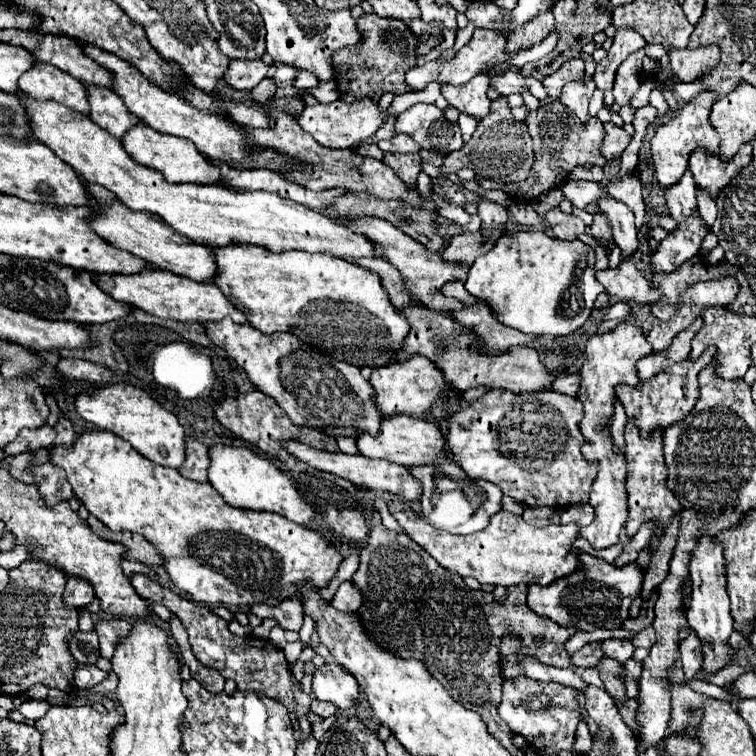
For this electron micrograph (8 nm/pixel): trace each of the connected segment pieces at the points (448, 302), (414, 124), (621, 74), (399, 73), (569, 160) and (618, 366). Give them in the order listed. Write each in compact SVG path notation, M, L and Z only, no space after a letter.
M356 217L352 221L354 221L354 225L350 229L358 235L366 235L366 239L370 239L378 247L378 257L382 257L388 263L392 263L394 267L398 267L402 279L406 279L406 287L410 287L410 299L414 299L414 301L418 301L418 303L422 303L434 311L450 311L450 309L462 307L462 303L458 303L456 299L450 299L450 297L444 297L442 293L438 293L440 287L446 285L448 281L462 279L462 267L460 265L446 263L442 259L442 251L438 251L438 253L428 251L422 243L414 241L412 237L408 237L406 233L402 233L398 227L394 227L392 223L388 223L384 219Z
M418 103L400 113L396 119L396 131L410 135L422 149L436 151L440 155L452 153L464 145L458 123L448 121L444 111L436 105Z
M638 49L636 53L632 53L632 55L622 63L622 67L618 69L613 90L604 91L603 106L606 109L610 108L614 100L620 107L622 107L622 105L630 105L634 93L640 89L642 68L644 71L654 71L656 66L657 64L652 59L647 56L644 57L644 49Z
M378 15L360 17L358 29L364 41L334 53L334 69L336 69L340 99L346 103L356 103L358 99L364 99L364 97L380 101L384 93L402 95L406 91L404 75L410 67L416 65L418 39L412 35L406 23L398 19L380 19Z
M540 107L538 111L532 111L526 119L530 137L534 139L534 165L530 171L530 177L518 185L506 187L504 183L496 183L490 179L480 179L480 185L486 189L502 189L506 191L510 197L514 199L536 199L542 193L548 193L550 189L556 189L562 181L568 179L570 171L578 165L606 165L606 159L602 157L602 135L604 135L604 127L598 119L590 119L588 125L582 125L578 121L578 117L572 117L570 111L560 111L560 113L552 113L546 107Z
M620 323L612 333L608 335L594 335L586 343L586 361L580 369L580 389L578 389L578 401L584 405L584 419L580 421L580 431L584 435L584 457L598 467L598 475L590 489L588 503L596 511L596 519L592 525L582 527L580 535L590 541L594 549L606 549L618 543L620 529L624 527L628 519L628 505L626 505L626 461L620 451L614 449L612 435L610 435L610 419L614 415L614 387L624 383L628 387L636 387L638 373L636 373L636 361L650 355L652 347L646 341L646 335L640 327L630 323Z

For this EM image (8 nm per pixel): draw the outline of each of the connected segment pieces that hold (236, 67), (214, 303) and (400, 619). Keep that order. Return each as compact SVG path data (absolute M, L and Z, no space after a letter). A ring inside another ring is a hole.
M234 59L226 71L226 83L238 91L250 91L256 87L268 73L268 65L264 61L250 59Z
M144 267L134 275L98 275L94 277L110 297L130 303L136 309L142 309L150 315L158 315L160 319L176 319L176 321L220 321L230 317L234 323L246 323L246 315L238 311L214 283L196 283L186 277L178 277L170 271L162 271L156 267Z
M374 511L368 523L368 539L360 551L360 569L352 575L354 587L362 591L364 603L358 609L358 615L364 623L366 635L378 643L378 647L402 657L402 659L418 659L424 663L424 667L444 685L444 689L450 693L454 701L464 705L466 709L476 711L492 737L500 741L502 747L510 749L512 741L512 731L506 727L506 721L498 717L498 703L502 697L502 657L500 657L500 643L504 635L514 635L520 637L522 645L518 649L518 659L524 657L536 657L542 665L552 665L552 667L562 667L562 669L574 669L570 663L570 655L564 651L564 643L576 633L572 627L558 627L558 623L536 615L534 611L528 609L526 605L526 585L510 587L506 593L504 601L496 601L492 593L474 591L466 587L464 579L454 575L454 571L446 571L442 565L434 563L418 543L414 543L408 535L390 531L382 525L380 513Z

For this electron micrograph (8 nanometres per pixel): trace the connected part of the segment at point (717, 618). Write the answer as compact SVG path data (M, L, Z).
M700 537L696 549L692 551L690 561L690 579L692 579L692 603L686 611L688 625L696 631L702 641L702 671L708 675L718 673L728 667L734 655L734 649L728 645L732 635L732 615L730 615L730 599L726 595L726 577L724 577L724 555L718 541L710 537Z

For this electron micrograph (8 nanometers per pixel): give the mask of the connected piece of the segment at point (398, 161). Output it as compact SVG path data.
M390 153L390 155L384 155L382 161L384 161L384 165L390 165L390 169L396 171L396 175L402 181L406 181L408 187L414 187L416 177L420 173L420 155L414 155L414 153L394 155L394 153Z

